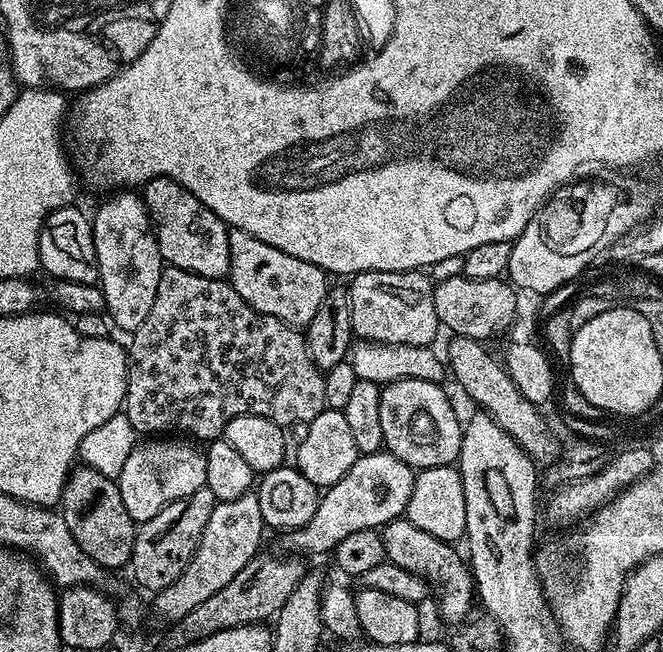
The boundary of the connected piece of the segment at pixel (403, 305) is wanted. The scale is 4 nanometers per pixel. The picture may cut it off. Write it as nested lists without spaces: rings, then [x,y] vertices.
[[[427,271],[357,272],[347,285],[352,335],[375,344],[428,346],[442,325],[434,311],[434,281]]]

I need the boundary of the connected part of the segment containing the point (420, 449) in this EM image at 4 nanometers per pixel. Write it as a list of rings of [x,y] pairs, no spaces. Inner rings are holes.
[[[399,380],[380,389],[378,414],[382,417],[384,448],[402,458],[413,470],[455,465],[460,458],[462,420],[456,417],[440,386],[435,380]]]

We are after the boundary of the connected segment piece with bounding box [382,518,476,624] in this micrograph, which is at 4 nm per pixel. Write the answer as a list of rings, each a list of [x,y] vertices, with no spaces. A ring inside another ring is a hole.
[[[406,518],[391,520],[382,529],[384,537],[384,554],[394,566],[402,566],[402,570],[410,570],[418,574],[428,583],[429,589],[440,588],[440,612],[451,624],[461,623],[470,613],[472,600],[475,599],[475,581],[466,563],[465,557],[455,552],[453,545],[446,540],[434,538],[434,534],[426,534],[426,530],[418,530]]]

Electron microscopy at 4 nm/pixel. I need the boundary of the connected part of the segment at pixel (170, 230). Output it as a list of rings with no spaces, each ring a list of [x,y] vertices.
[[[165,176],[143,185],[142,195],[152,220],[152,230],[156,233],[160,259],[165,265],[215,280],[227,277],[230,270],[230,229],[222,218],[218,218],[218,214],[214,214],[214,210],[210,210],[210,206],[198,202],[190,190]]]

